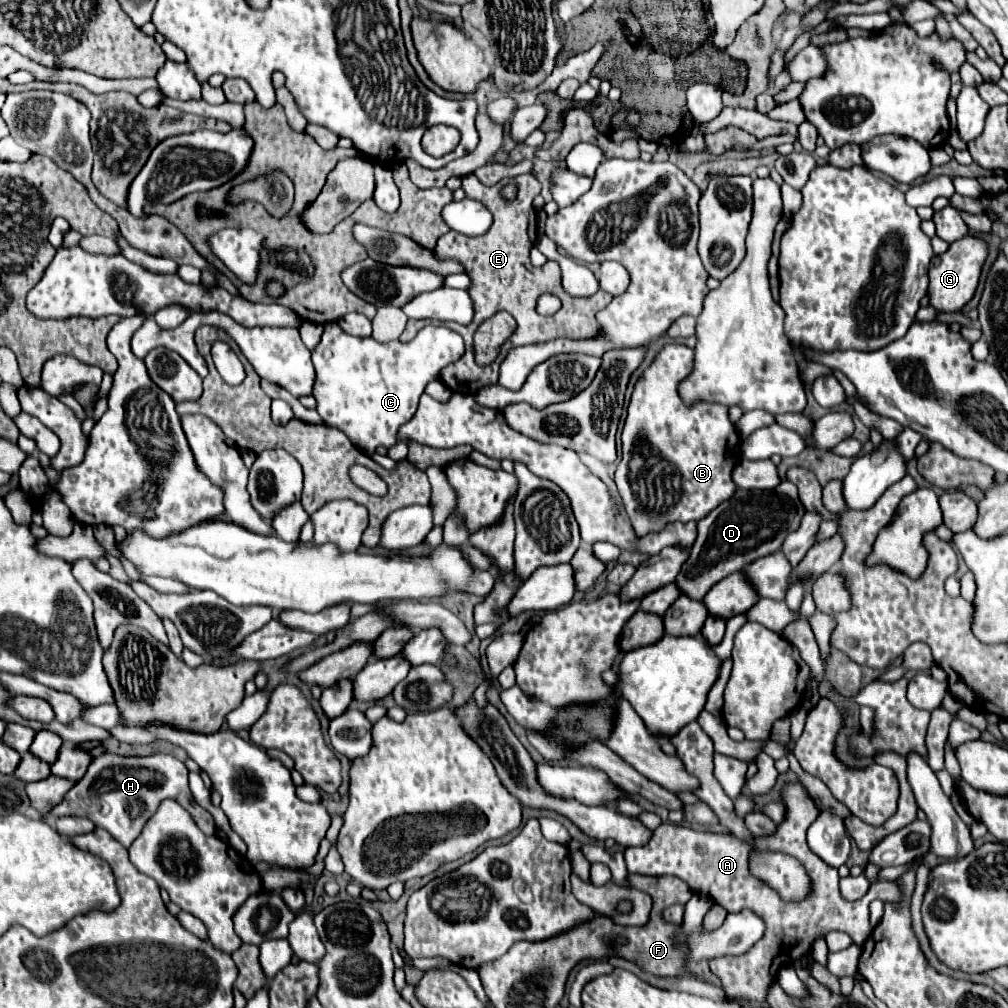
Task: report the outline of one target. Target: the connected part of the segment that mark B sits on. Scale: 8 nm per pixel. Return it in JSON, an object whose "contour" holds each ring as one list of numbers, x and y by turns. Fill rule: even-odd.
{"contour":[[667,344,649,370,641,376,637,382,631,404,629,404,629,414,625,420,625,428,621,435,622,459,615,470,615,484,619,488,619,494,623,498,623,508,625,514,631,520,635,536,645,536,647,532,659,532,663,526,669,522,689,522,689,520,701,520,707,516,713,508,717,508,723,500,729,500,729,496,737,490,731,472,735,464,739,462,739,448,741,440,737,434,735,424,729,420,729,408,723,408,721,404,711,404,711,402,695,402,695,404,685,404,683,398,679,396,679,382,685,380,691,374,691,364,693,364,693,350,681,344],[647,446,655,458,659,458,659,476,651,474,649,470,649,486,647,490,651,496,641,500,641,496,633,490,631,486,631,460,637,452]]}

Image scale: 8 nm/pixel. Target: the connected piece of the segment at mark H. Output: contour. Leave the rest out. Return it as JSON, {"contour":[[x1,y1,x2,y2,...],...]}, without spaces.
{"contour":[[101,754,93,758,87,774,65,794,63,802,57,804,49,816,83,816,89,818,95,826,105,828,117,842,125,848,133,844,139,836,147,820,157,812,161,800,173,798,185,810,189,810,201,830,211,836,215,834,215,820,213,816,201,808,189,790,189,770,183,762,179,762,171,754,151,754,151,756,117,756,117,754]]}

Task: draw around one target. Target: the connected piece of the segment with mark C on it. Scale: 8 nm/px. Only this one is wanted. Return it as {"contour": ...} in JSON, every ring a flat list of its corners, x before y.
{"contour":[[337,322,325,324,319,344,311,350,315,366,315,388,313,388,313,398,317,402,315,410,319,412,325,424,343,430,361,452,367,452,371,456,377,452,379,446,391,448,397,444,399,440,397,432,405,422,413,418,419,396,423,394,425,386,431,380,437,380,439,372,447,364,457,362,463,356,463,352,465,352,463,338,445,326,425,326,411,342,395,340,383,344,373,338,349,336]]}

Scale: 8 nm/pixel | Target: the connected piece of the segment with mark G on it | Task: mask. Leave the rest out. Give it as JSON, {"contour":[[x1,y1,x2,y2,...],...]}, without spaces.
{"contour":[[965,236,949,246,945,254,933,256,929,266,929,298,931,306,935,306,939,312,959,312,975,294,981,268,987,260,989,246,983,238,977,236]]}

